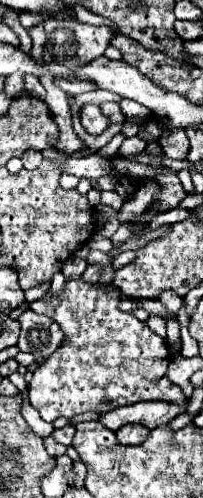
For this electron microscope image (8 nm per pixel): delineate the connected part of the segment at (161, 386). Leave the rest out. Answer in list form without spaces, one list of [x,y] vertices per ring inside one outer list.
[[[67,279],[65,291],[61,295],[45,295],[33,303],[29,309],[51,317],[59,323],[61,331],[65,333],[65,345],[53,353],[39,369],[33,373],[29,383],[29,401],[39,411],[43,421],[53,423],[59,417],[75,417],[85,411],[109,413],[117,407],[133,405],[139,401],[185,401],[181,387],[173,385],[167,379],[167,365],[171,361],[171,351],[165,339],[155,335],[145,323],[141,323],[135,315],[119,311],[117,303],[121,301],[121,291],[103,291],[87,281]]]

